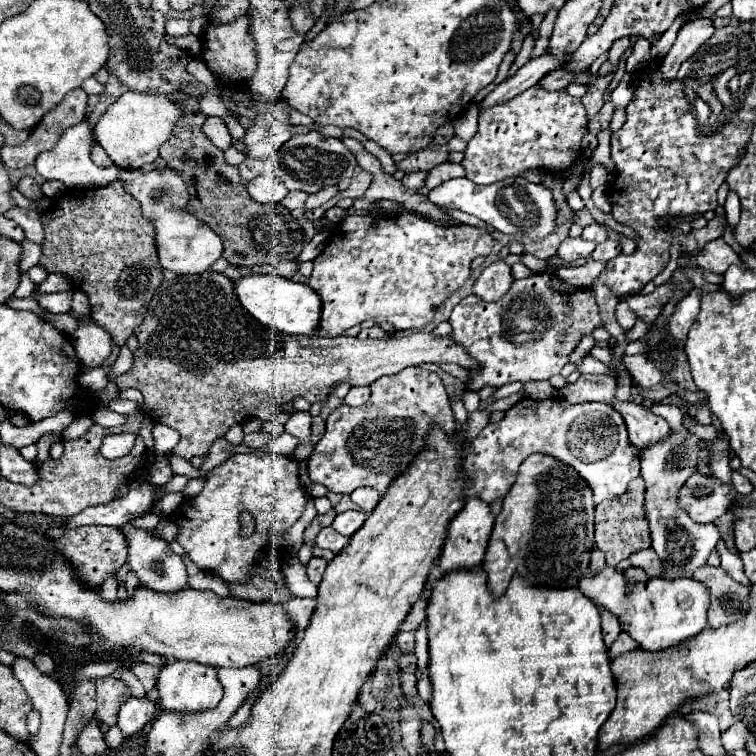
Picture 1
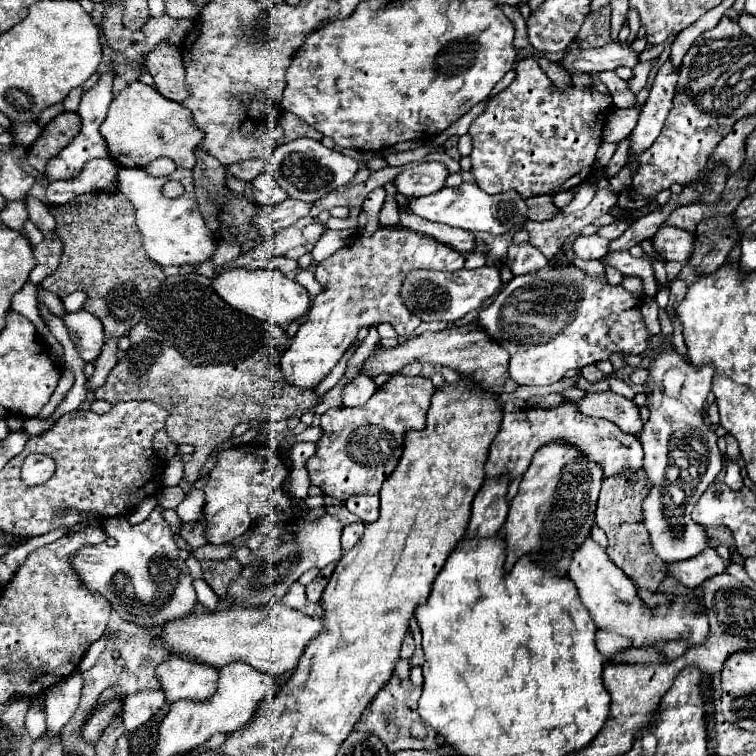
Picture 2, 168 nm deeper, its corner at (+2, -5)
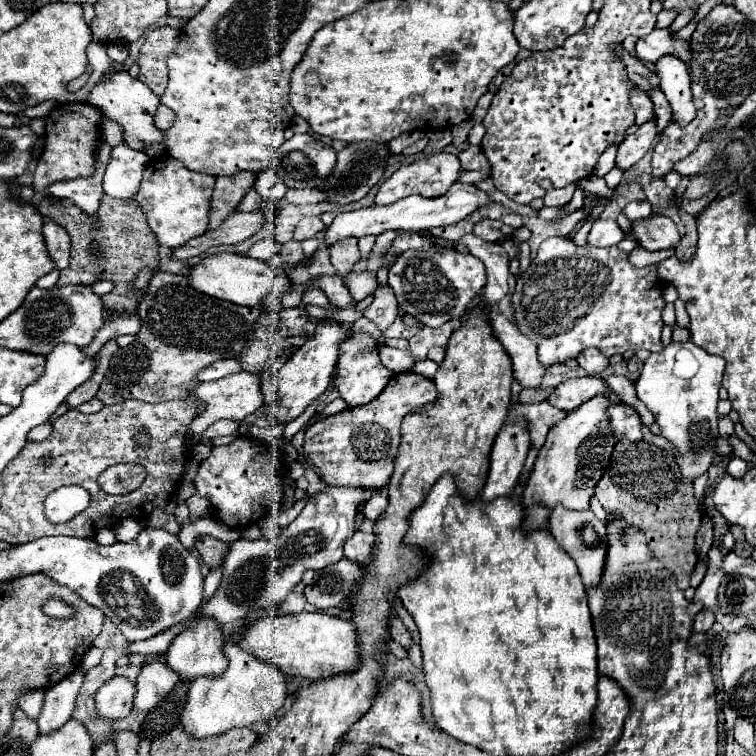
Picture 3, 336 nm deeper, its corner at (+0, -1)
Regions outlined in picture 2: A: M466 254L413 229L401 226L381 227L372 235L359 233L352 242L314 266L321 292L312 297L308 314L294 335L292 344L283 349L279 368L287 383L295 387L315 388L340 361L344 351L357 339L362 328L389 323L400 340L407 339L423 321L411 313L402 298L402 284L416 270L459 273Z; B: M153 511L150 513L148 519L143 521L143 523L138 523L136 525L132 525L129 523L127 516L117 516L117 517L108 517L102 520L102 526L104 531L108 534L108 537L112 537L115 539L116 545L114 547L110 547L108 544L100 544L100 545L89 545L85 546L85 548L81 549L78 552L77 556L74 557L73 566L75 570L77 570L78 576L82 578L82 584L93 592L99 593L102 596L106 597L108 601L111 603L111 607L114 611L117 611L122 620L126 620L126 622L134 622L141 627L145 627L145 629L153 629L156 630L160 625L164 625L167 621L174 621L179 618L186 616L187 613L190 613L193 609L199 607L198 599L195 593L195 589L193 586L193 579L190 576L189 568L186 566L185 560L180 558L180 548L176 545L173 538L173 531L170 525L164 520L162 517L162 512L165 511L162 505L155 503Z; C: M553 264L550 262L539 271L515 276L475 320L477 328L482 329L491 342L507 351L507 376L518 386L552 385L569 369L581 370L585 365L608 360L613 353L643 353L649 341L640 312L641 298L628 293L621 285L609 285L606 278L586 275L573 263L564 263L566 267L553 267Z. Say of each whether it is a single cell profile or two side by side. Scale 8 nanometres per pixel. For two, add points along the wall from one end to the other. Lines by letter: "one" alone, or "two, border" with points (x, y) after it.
A: one
B: one
C: one

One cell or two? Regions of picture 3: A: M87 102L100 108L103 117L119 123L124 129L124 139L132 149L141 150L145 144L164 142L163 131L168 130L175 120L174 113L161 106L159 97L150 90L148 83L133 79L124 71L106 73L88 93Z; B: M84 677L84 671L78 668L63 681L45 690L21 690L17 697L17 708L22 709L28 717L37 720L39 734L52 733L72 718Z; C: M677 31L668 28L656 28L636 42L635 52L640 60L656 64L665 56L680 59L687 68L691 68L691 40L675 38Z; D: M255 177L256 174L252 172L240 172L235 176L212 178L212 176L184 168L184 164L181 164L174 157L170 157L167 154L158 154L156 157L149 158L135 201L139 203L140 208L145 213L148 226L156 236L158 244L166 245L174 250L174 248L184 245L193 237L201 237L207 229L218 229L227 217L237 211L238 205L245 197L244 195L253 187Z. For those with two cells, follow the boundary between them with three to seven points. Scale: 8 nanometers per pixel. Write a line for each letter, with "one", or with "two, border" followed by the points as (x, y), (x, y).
A: two, border (160, 105), (153, 114), (153, 122), (162, 131)
B: two, border (45, 690), (43, 703), (37, 719)
C: one
D: two, border (215, 178), (209, 206), (208, 228)

